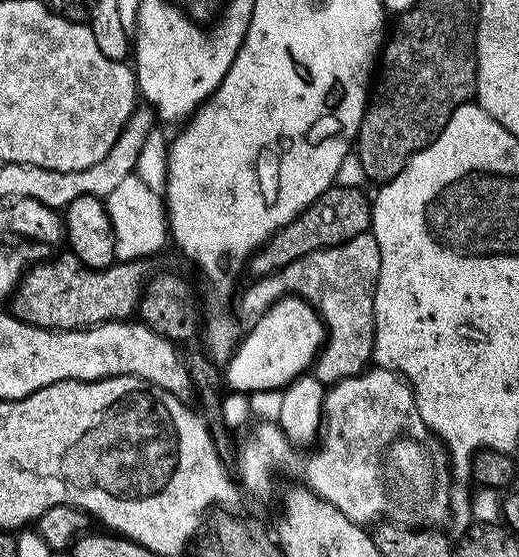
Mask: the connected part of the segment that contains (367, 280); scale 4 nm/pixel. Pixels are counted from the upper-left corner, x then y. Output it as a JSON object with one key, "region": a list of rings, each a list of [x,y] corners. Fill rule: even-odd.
{"region":[[[371,230],[342,245],[323,247],[298,261],[290,261],[273,275],[261,275],[256,284],[244,295],[244,311],[251,317],[259,317],[285,295],[298,295],[306,300],[324,321],[326,338],[320,354],[316,356],[314,374],[316,380],[331,385],[361,375],[373,362],[374,349],[374,297],[380,276],[382,253]]]}

